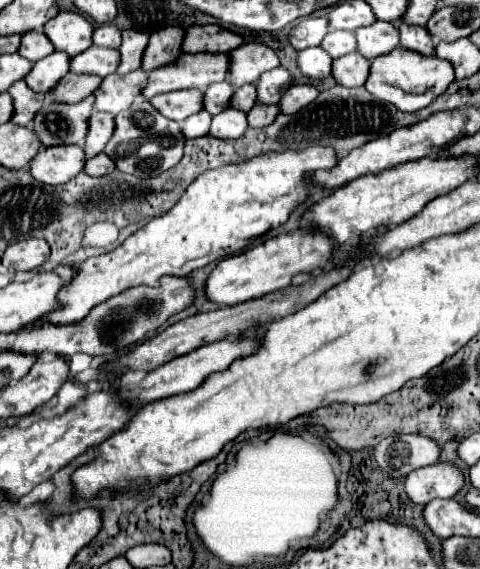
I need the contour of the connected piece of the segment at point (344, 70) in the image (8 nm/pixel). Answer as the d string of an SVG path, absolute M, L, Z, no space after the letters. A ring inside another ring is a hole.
M351 52L349 56L333 60L333 78L337 84L347 88L365 86L371 70L371 60L367 60L361 52Z

